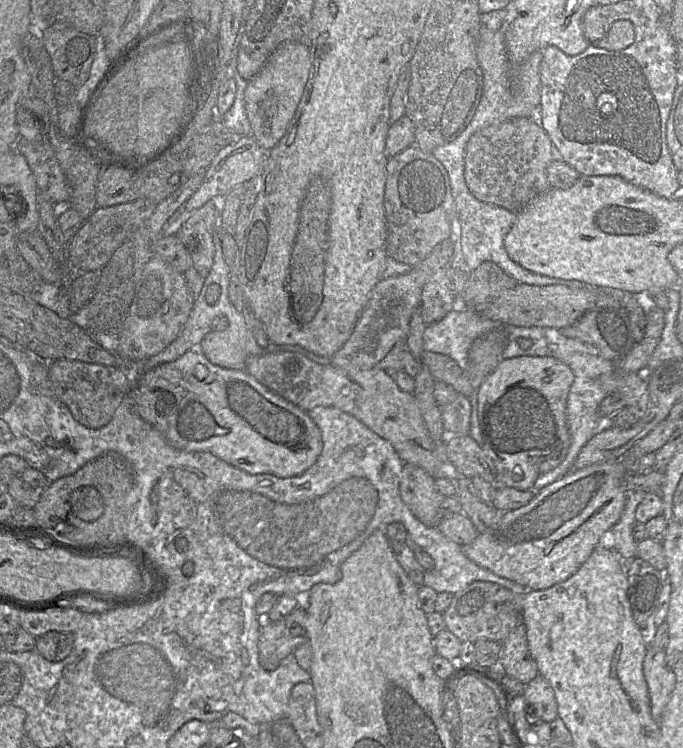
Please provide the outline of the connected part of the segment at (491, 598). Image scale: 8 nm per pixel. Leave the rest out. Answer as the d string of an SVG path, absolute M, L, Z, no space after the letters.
M475 581L454 594L449 607L443 612L446 629L462 642L489 639L502 642L523 620L522 595L496 583Z

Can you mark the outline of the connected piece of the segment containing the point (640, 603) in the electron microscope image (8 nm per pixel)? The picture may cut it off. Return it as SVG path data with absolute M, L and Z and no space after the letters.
M640 558L623 560L628 580L627 596L635 623L647 633L654 627L658 603L665 582L665 575Z

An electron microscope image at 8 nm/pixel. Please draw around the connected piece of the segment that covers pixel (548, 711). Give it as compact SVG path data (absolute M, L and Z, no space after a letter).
M538 674L529 682L523 696L527 703L527 713L530 716L546 723L551 723L558 716L554 691L543 676Z

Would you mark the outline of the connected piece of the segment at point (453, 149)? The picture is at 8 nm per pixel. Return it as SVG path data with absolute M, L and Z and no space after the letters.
M478 118L474 120L473 123L471 122L469 124L466 131L461 133L455 140L446 145L436 147L432 151L434 157L445 167L449 176L451 193L458 217L460 253L464 260L465 269L471 272L483 262L491 261L497 264L504 272L520 284L547 286L556 281L585 283L573 279L551 278L533 273L515 263L507 254L504 247L504 238L515 223L517 212L512 212L503 207L479 201L468 189L464 177L464 157L467 143L471 135L486 127L485 124L482 124L483 121L485 121L485 119Z

